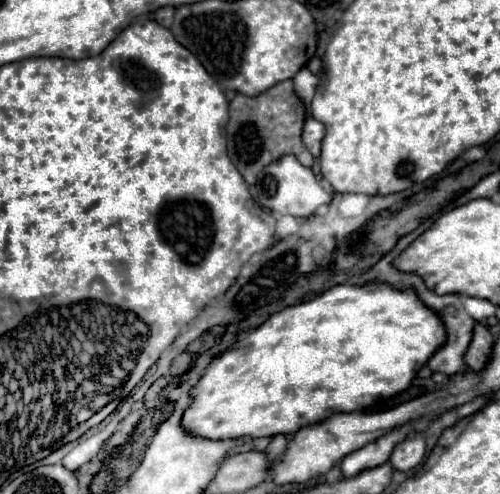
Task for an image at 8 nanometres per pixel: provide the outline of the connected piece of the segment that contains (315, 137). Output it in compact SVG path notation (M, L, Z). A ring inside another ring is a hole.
M307 115L301 139L313 157L319 157L319 153L321 153L323 135L325 135L325 125L321 125L321 121L317 121L313 115Z

